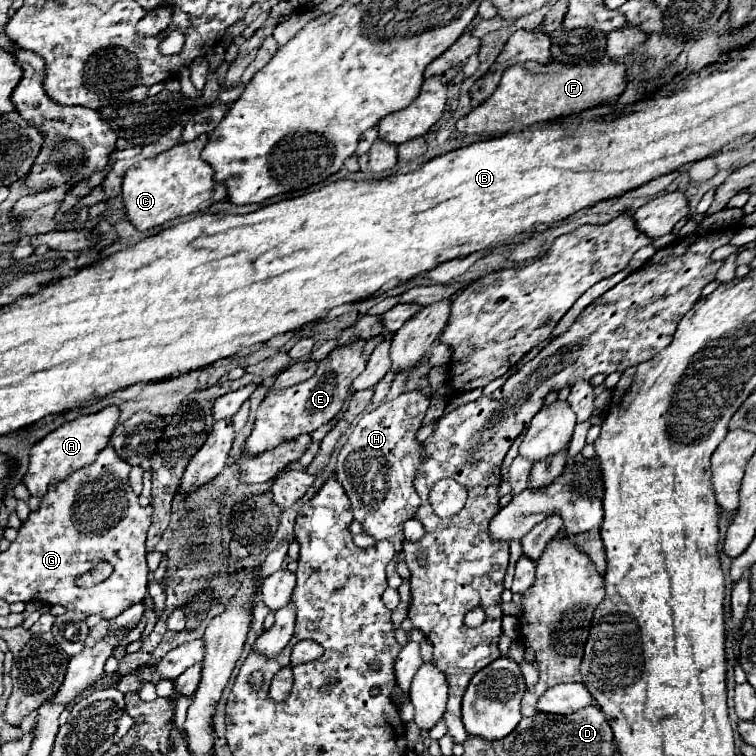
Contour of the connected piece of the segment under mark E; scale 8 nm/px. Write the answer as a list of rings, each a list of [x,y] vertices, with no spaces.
[[[353,342],[339,346],[329,358],[319,362],[319,370],[303,384],[295,384],[283,390],[271,390],[257,408],[255,426],[247,438],[243,450],[249,456],[263,454],[277,448],[281,442],[295,440],[301,434],[311,434],[319,426],[331,422],[343,408],[345,400],[351,396],[351,382],[363,372],[367,360],[363,354],[363,342]]]

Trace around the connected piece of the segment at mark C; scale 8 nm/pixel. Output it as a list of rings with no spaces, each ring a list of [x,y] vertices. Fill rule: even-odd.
[[[202,134],[193,141],[177,144],[167,152],[157,154],[155,158],[141,160],[125,172],[121,198],[125,202],[125,216],[133,226],[139,230],[149,230],[169,220],[205,210],[227,198],[227,188],[213,182],[213,168],[200,157],[208,139],[207,134]]]

